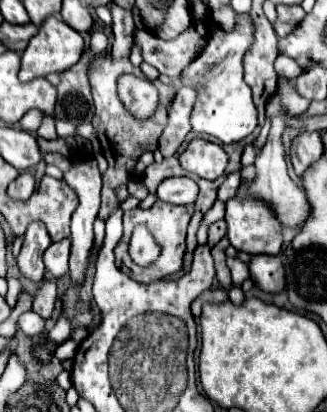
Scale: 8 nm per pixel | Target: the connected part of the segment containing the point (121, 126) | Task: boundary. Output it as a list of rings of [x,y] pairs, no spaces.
[[[102,55],[102,57],[96,57],[92,61],[90,85],[92,85],[94,105],[96,105],[96,115],[92,119],[92,125],[98,131],[100,147],[102,147],[102,153],[104,153],[106,161],[108,161],[108,171],[104,175],[104,187],[102,187],[102,207],[100,207],[100,217],[102,219],[106,219],[116,209],[116,205],[118,205],[118,201],[114,197],[114,187],[118,187],[120,183],[126,183],[132,177],[134,165],[138,163],[138,157],[144,153],[144,149],[156,147],[156,143],[160,139],[160,133],[162,133],[162,129],[166,127],[166,121],[168,121],[168,107],[170,107],[168,101],[182,87],[178,77],[176,77],[168,85],[166,93],[160,93],[160,103],[158,103],[156,113],[150,119],[146,119],[146,121],[138,121],[138,119],[130,117],[130,111],[124,109],[124,105],[120,103],[120,97],[118,97],[118,77],[122,73],[132,73],[132,75],[142,77],[140,69],[132,67],[132,63],[128,59],[116,61],[116,59],[110,59],[110,55]]]

